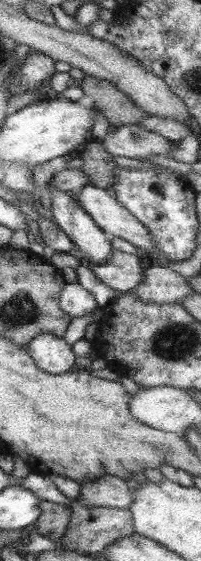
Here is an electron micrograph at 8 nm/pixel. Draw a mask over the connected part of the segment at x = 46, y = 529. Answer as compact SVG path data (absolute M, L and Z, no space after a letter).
M41 501L41 505L42 514L34 524L36 533L52 541L61 541L66 536L68 524L72 520L72 507L50 501Z

